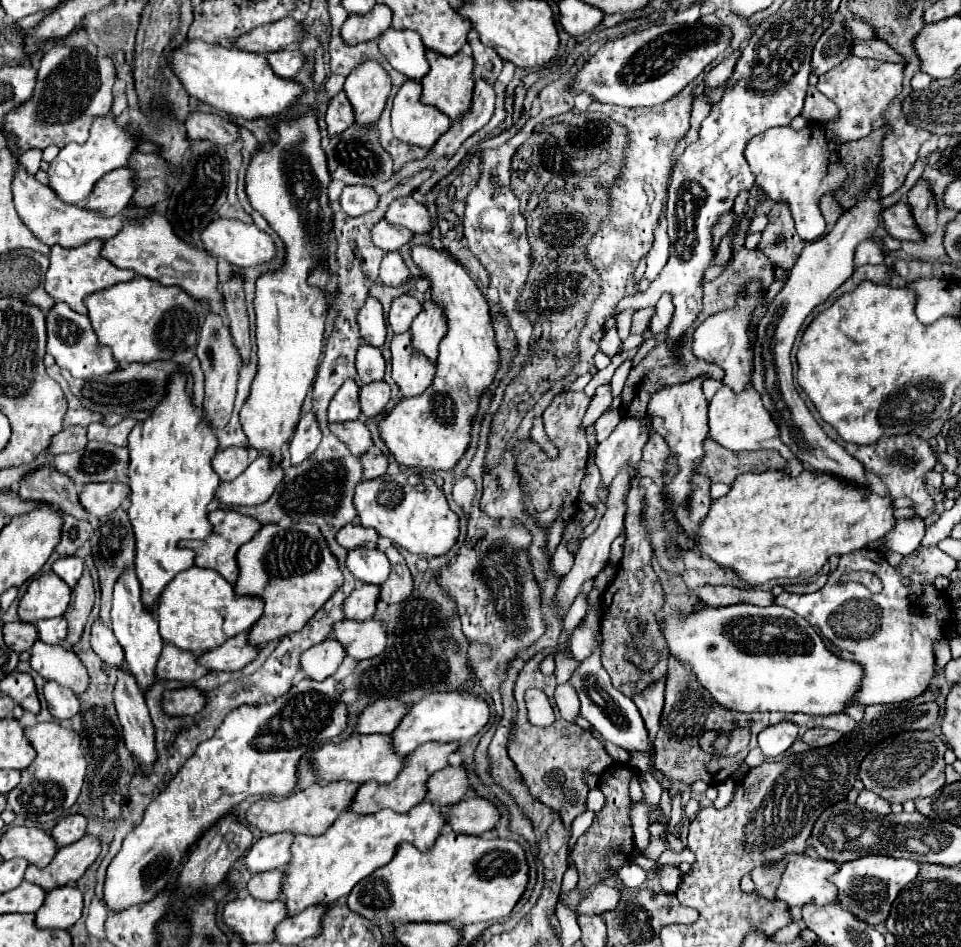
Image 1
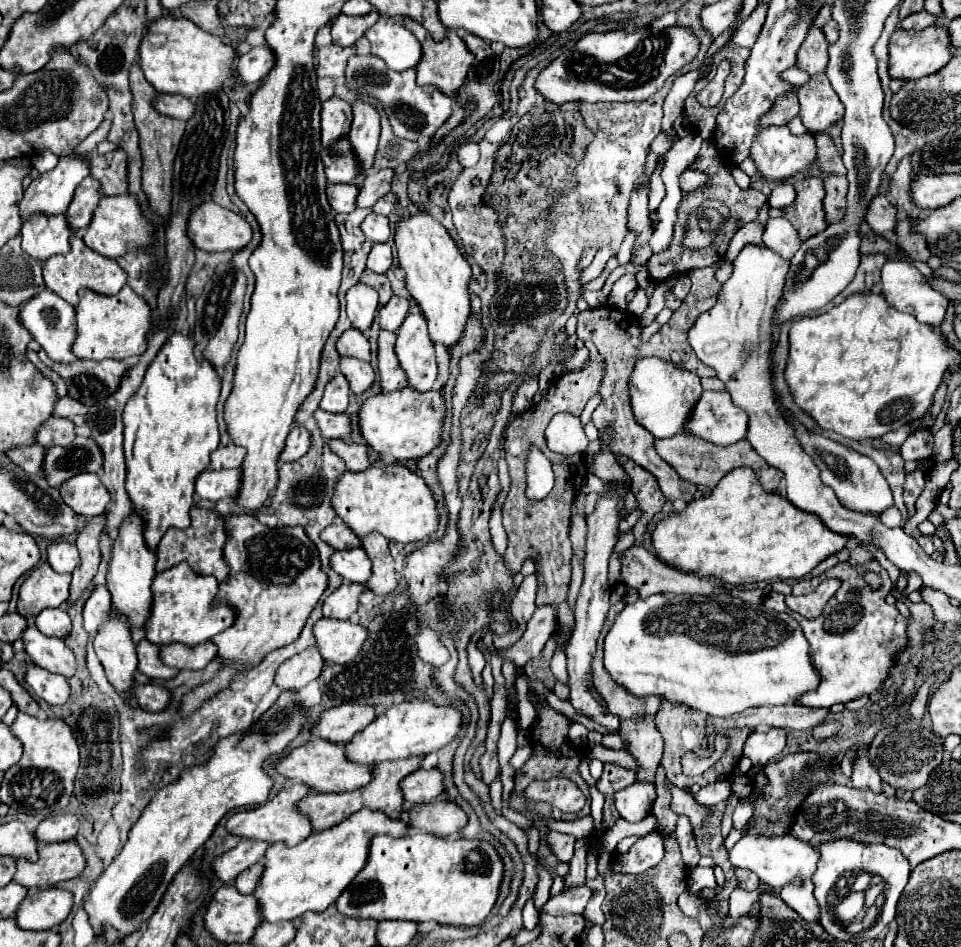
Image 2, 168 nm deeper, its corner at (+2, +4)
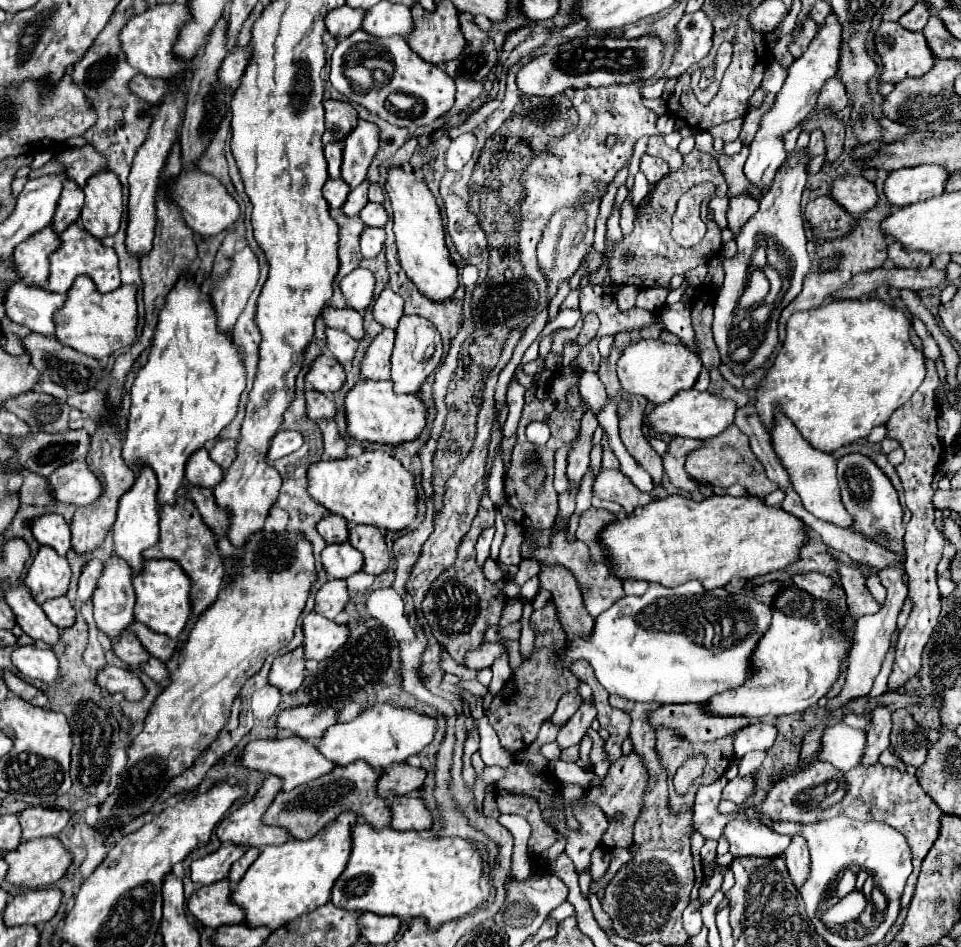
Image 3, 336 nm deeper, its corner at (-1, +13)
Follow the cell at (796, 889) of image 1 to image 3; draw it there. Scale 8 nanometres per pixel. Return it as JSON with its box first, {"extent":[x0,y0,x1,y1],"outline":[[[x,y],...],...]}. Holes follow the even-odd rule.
{"extent":[718,801,790,857],"outline":[[[720,801],[718,813],[734,815],[722,829],[722,837],[730,843],[730,853],[734,857],[784,857],[784,851],[790,843],[788,835],[778,835],[760,821],[748,821],[748,817],[744,817],[742,805],[732,801]]]}

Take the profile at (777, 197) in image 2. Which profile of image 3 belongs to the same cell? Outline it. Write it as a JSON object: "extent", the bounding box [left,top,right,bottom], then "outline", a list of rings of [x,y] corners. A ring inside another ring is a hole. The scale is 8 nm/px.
{"extent":[808,129,826,157],"outline":[[[814,129],[812,133],[810,133],[810,143],[808,143],[808,151],[812,153],[812,157],[814,155],[824,155],[826,153],[826,145],[824,145],[824,135],[818,131],[818,129]]]}

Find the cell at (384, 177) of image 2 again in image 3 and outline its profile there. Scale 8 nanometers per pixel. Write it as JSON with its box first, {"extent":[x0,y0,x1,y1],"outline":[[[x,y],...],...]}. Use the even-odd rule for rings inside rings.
{"extent":[342,181,368,217],"outline":[[[364,181],[362,185],[358,185],[356,189],[352,189],[350,191],[350,195],[348,195],[348,199],[346,199],[346,203],[342,205],[342,213],[344,215],[348,215],[348,217],[354,217],[354,215],[358,215],[360,213],[360,209],[368,203],[368,181]]]}

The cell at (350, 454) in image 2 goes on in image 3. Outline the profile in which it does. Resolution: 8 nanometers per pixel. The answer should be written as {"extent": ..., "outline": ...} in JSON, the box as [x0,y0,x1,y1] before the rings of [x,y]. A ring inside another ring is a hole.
{"extent":[316,419,346,459],"outline":[[[324,419],[324,421],[316,421],[316,425],[322,431],[322,441],[324,441],[324,455],[330,459],[342,459],[346,457],[346,443],[340,437],[336,423],[332,419]]]}

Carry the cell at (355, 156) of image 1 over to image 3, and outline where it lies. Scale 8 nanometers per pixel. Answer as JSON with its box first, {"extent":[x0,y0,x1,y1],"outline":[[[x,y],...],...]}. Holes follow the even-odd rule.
{"extent":[324,143,342,179],"outline":[[[330,143],[324,147],[326,161],[328,161],[328,175],[332,179],[340,177],[340,165],[342,165],[342,143]]]}

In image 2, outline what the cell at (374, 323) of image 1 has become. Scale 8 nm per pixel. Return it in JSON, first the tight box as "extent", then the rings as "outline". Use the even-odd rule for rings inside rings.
{"extent":[347,284,379,332],"outline":[[[355,284],[347,290],[347,316],[357,330],[369,332],[377,312],[377,300],[379,296],[371,286]]]}

